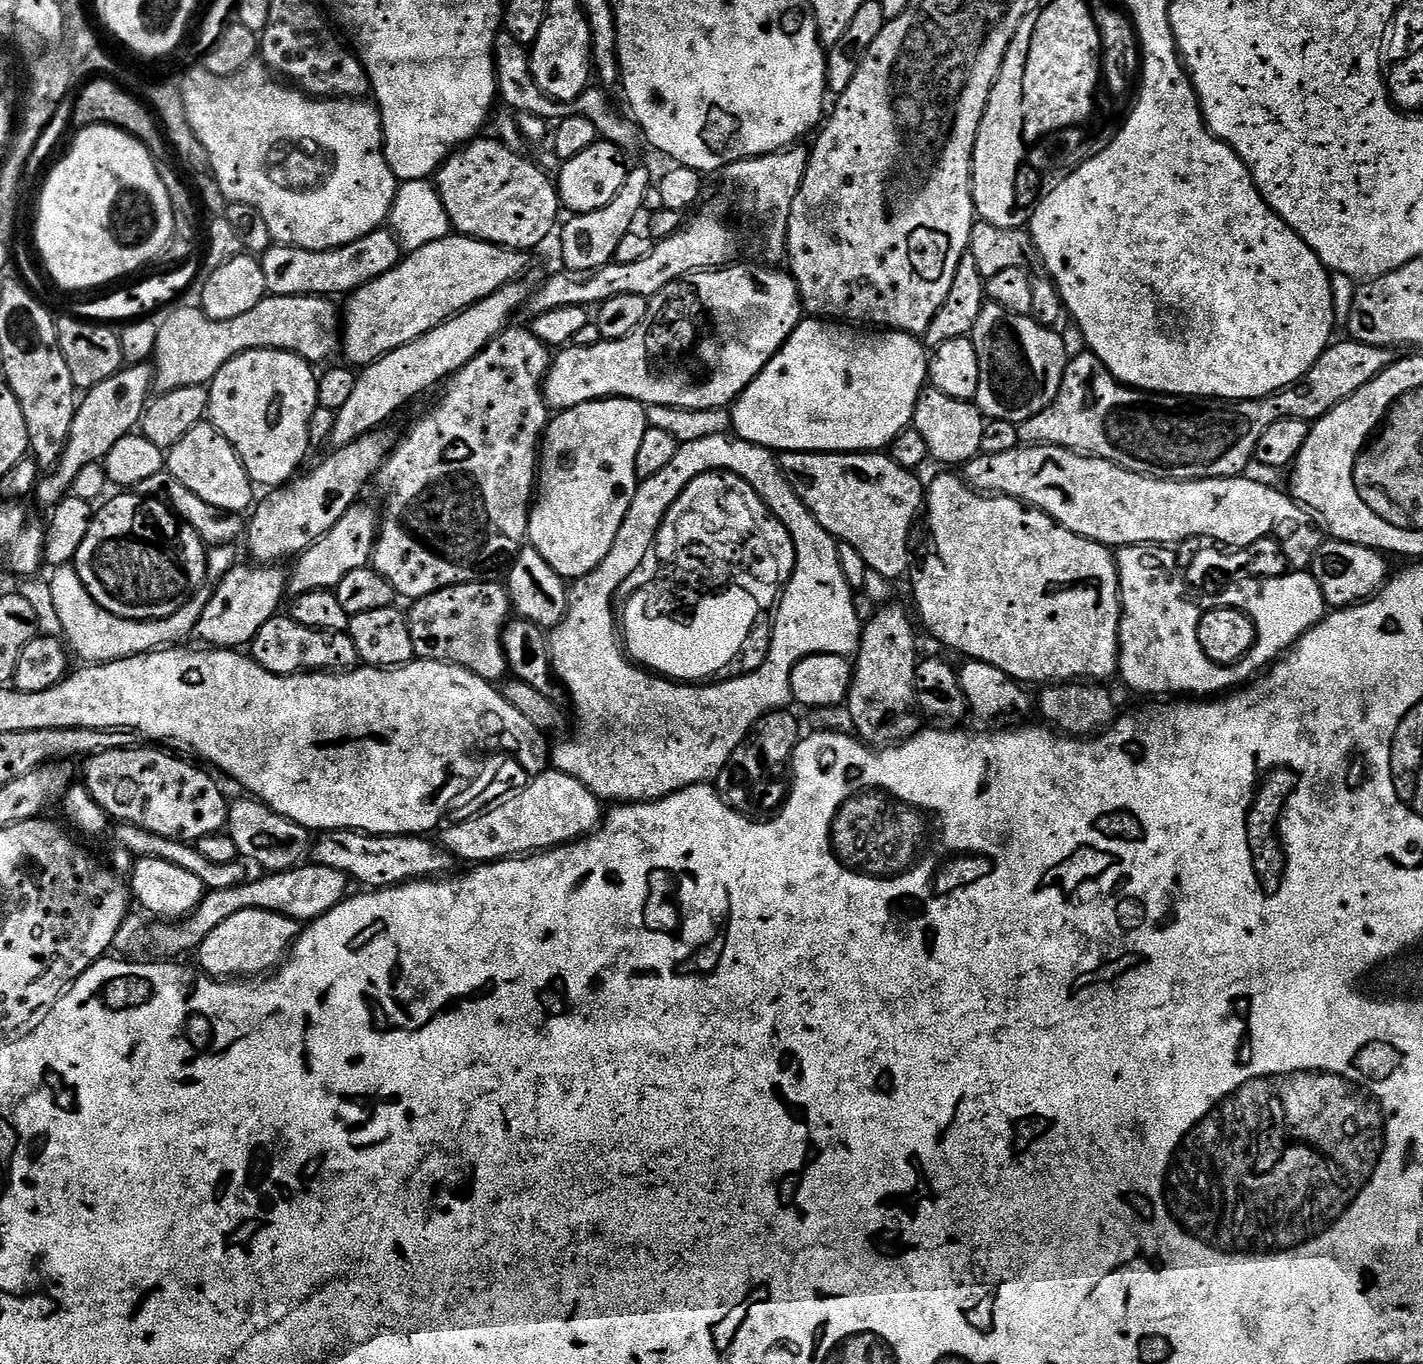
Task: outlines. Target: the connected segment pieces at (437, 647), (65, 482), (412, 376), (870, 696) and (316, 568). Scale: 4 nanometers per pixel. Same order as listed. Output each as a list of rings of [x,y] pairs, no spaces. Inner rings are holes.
[[[481,578],[471,580],[468,584],[446,586],[434,594],[426,595],[411,603],[409,607],[411,610],[408,610],[406,615],[417,659],[457,664],[489,682],[503,681],[509,675],[510,669],[502,640],[504,625],[508,623],[510,613],[513,611],[512,597],[509,596],[507,587],[503,583],[491,584],[488,580],[491,579]]]
[[[133,364],[121,368],[113,376],[106,378],[106,382],[98,382],[98,386],[87,389],[76,405],[74,422],[70,425],[70,438],[66,442],[64,453],[60,455],[56,467],[45,471],[36,481],[34,500],[45,504],[45,509],[55,508],[71,493],[74,478],[78,478],[82,466],[103,462],[115,444],[122,442],[122,438],[133,435],[148,407],[153,388],[153,369],[148,364]]]
[[[511,282],[494,290],[477,304],[471,304],[463,312],[449,318],[434,330],[419,336],[406,346],[398,346],[393,352],[379,356],[372,364],[359,369],[350,399],[335,412],[336,421],[331,443],[336,448],[354,442],[368,432],[377,431],[399,408],[419,398],[432,387],[443,385],[466,362],[470,362],[498,333],[509,327],[512,315],[520,303],[525,303],[526,292],[520,282]]]
[[[893,606],[877,607],[875,614],[868,620],[863,621],[860,629],[860,644],[854,653],[854,667],[852,669],[852,684],[848,687],[848,698],[846,707],[850,710],[850,718],[855,735],[863,740],[869,746],[891,746],[899,744],[902,740],[908,740],[922,726],[922,721],[916,717],[918,715],[918,707],[915,698],[915,672],[918,665],[918,657],[916,658],[916,632],[912,629],[912,620],[900,608],[892,608]]]
[[[357,502],[352,505],[338,522],[318,542],[314,542],[305,552],[301,552],[296,564],[290,568],[287,591],[293,597],[306,594],[310,590],[327,588],[334,590],[350,570],[369,567],[372,551],[376,545],[376,538],[380,535],[380,522],[382,519],[379,511],[375,512],[365,502]]]

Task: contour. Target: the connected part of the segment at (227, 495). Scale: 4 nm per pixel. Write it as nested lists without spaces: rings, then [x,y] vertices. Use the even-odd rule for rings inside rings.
[[[210,422],[194,426],[182,442],[167,449],[166,468],[174,477],[188,486],[206,503],[221,508],[226,512],[247,513],[253,507],[252,479],[246,474],[246,466],[238,458],[234,446],[226,442],[226,438]]]

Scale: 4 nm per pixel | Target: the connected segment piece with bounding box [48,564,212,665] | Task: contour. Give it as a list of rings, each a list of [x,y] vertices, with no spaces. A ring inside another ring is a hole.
[[[63,564],[60,568],[52,568],[52,581],[48,584],[48,592],[52,595],[52,608],[56,611],[56,620],[60,623],[59,631],[62,633],[63,639],[66,641],[67,647],[73,653],[76,652],[81,656],[85,665],[89,664],[109,664],[115,660],[122,658],[130,658],[138,654],[146,654],[147,652],[157,652],[160,648],[169,646],[180,646],[185,643],[184,640],[189,635],[195,633],[198,626],[198,618],[202,618],[202,614],[206,611],[206,606],[212,601],[212,588],[205,586],[193,592],[183,604],[180,605],[178,611],[170,614],[161,620],[127,620],[118,614],[110,614],[110,610],[106,610],[102,606],[98,606],[98,602],[94,602],[94,598],[86,590],[86,586],[82,582],[82,578],[76,573],[72,564]]]

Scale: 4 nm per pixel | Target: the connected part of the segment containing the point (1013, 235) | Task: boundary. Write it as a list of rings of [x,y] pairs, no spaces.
[[[976,222],[972,226],[972,237],[968,246],[974,262],[978,262],[978,270],[986,278],[998,274],[998,270],[1006,270],[1007,268],[1026,270],[1026,274],[1030,278],[1030,290],[1034,292],[1032,316],[1039,324],[1056,326],[1060,320],[1060,312],[1062,316],[1060,294],[1056,291],[1056,283],[1044,268],[1044,263],[1040,261],[1040,255],[1036,252],[1032,241],[1031,231],[1025,230],[1023,227],[1003,228],[1002,226]]]

